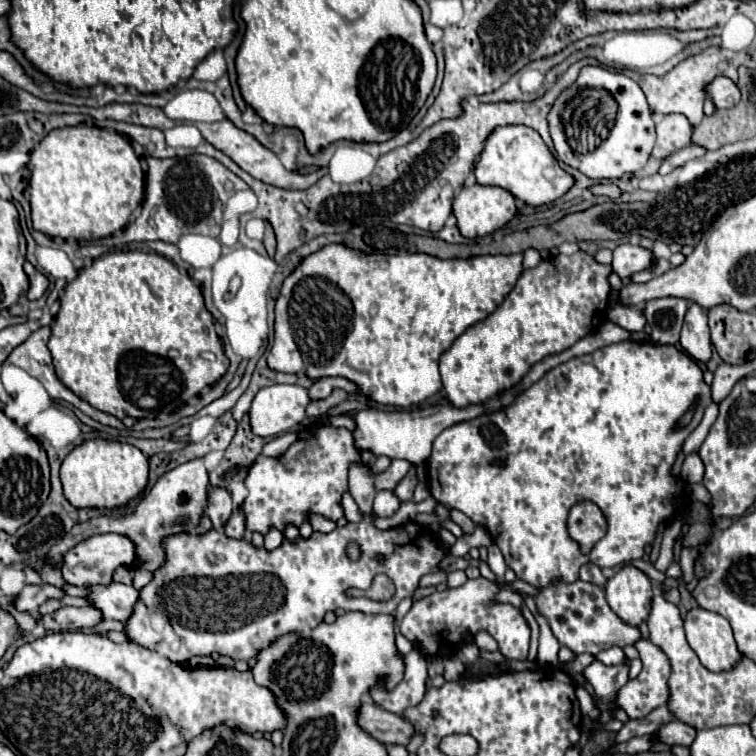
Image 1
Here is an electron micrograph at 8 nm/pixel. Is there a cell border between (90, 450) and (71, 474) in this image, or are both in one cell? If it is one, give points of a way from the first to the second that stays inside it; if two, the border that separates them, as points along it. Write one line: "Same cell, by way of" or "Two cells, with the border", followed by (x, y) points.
Same cell, by way of (79, 468)

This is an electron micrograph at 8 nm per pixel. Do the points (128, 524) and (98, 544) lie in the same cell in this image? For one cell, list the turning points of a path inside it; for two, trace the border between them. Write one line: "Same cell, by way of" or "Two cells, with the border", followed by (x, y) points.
Two cells, with the border (63, 556), (67, 551), (73, 549), (75, 545), (82, 543), (85, 539), (90, 539), (93, 535), (126, 535), (135, 543), (138, 557), (137, 567)

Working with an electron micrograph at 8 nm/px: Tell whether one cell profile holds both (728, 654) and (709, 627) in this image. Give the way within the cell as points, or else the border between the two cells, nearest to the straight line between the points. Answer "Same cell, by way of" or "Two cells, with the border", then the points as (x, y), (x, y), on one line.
Same cell, by way of (719, 642)

